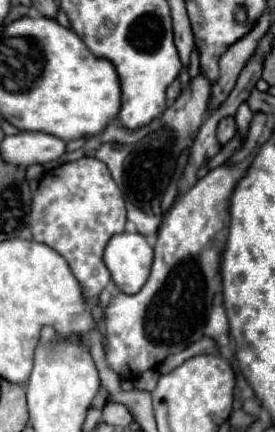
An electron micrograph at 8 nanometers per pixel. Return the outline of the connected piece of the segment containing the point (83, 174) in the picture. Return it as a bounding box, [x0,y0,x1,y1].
[30,157,126,301]

